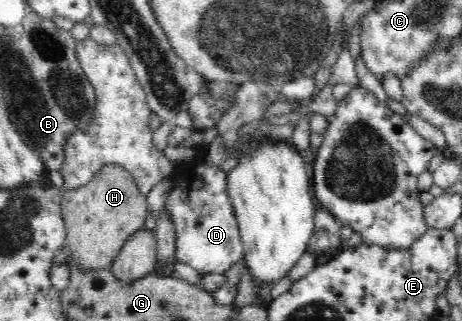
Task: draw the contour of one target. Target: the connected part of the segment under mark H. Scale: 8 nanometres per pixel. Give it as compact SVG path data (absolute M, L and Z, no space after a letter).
M106 164L86 185L67 190L61 198L61 214L66 224L65 245L70 250L69 259L82 270L110 268L128 237L144 227L148 215L146 196L140 192L132 174L118 164Z

